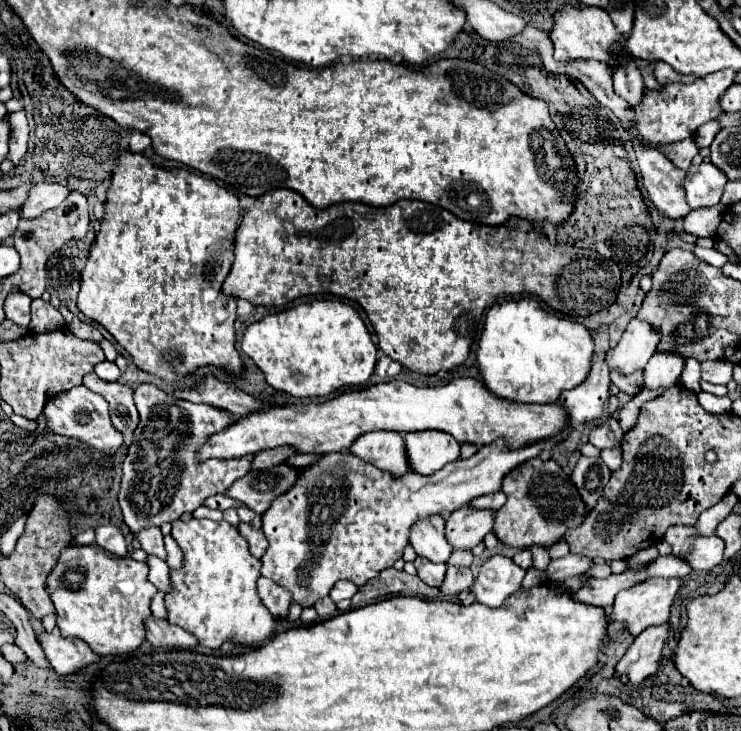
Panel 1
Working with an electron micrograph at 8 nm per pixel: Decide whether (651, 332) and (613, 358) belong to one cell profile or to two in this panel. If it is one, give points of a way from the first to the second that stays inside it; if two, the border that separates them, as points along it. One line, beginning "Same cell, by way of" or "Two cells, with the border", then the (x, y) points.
Same cell, by way of (635, 347)

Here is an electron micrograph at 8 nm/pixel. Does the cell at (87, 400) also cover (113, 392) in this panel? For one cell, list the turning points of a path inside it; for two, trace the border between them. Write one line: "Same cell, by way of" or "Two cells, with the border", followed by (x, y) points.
Two cells, with the border (82, 384), (87, 389), (105, 398), (105, 401), (109, 404), (110, 418), (115, 429), (120, 431), (126, 439)

